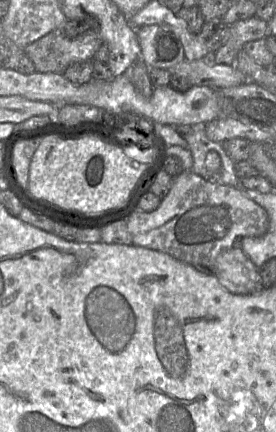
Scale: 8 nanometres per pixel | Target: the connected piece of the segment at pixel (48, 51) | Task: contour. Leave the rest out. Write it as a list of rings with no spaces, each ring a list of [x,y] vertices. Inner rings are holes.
[[[63,25],[24,49],[39,73],[63,73],[72,63],[93,60],[103,41],[99,33],[89,31],[85,35],[68,39],[63,34]]]

